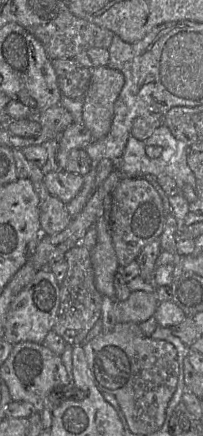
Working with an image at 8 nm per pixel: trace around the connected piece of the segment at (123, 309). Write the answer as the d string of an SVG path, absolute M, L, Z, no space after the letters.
M133 291L125 301L115 302L114 316L117 323L139 324L154 316L158 304L156 291Z

